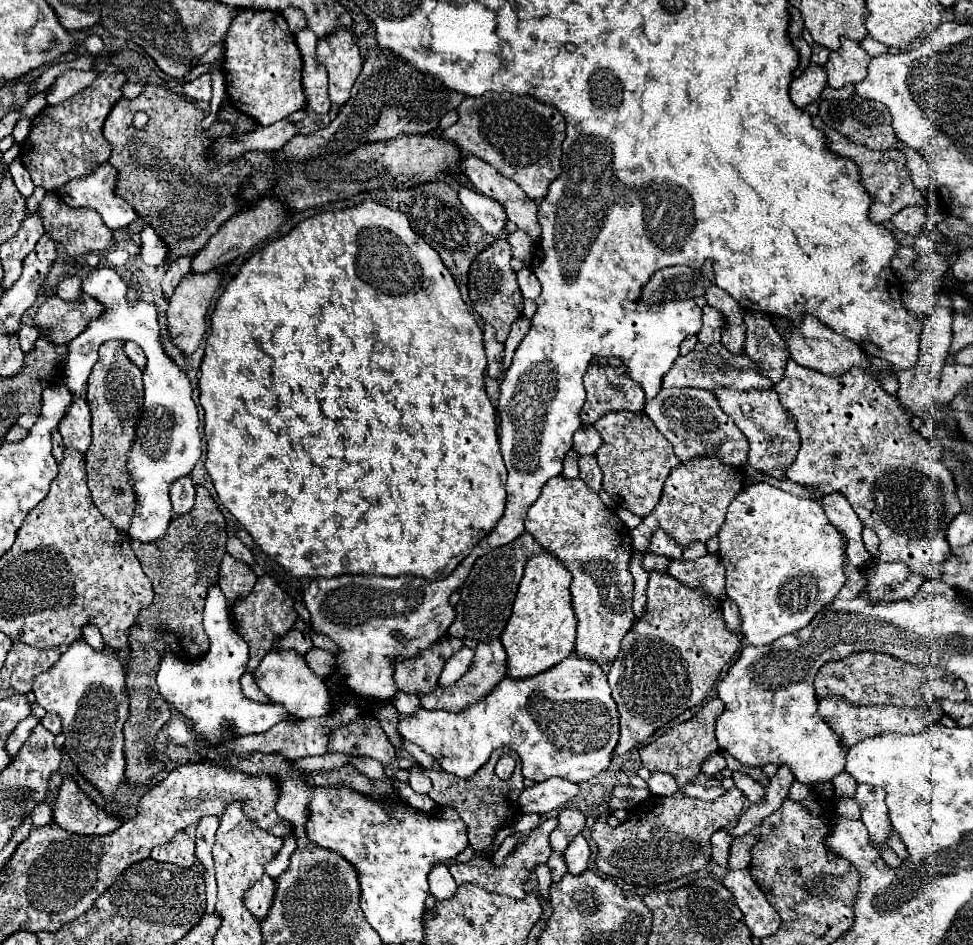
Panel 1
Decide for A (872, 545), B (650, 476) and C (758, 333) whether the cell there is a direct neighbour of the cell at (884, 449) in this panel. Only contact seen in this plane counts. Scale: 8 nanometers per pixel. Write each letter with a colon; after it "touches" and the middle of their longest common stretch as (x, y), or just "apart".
A: touches (878, 539)
B: apart
C: touches (784, 372)

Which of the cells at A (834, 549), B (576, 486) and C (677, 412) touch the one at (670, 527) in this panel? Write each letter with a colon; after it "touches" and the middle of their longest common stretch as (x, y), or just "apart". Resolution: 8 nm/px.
A: touches (726, 511)
B: touches (631, 541)
C: touches (714, 457)

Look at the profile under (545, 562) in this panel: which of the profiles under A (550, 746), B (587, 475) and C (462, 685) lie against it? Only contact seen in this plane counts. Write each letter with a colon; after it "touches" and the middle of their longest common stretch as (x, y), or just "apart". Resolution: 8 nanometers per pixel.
A: touches (539, 672)
B: apart
C: touches (506, 655)

